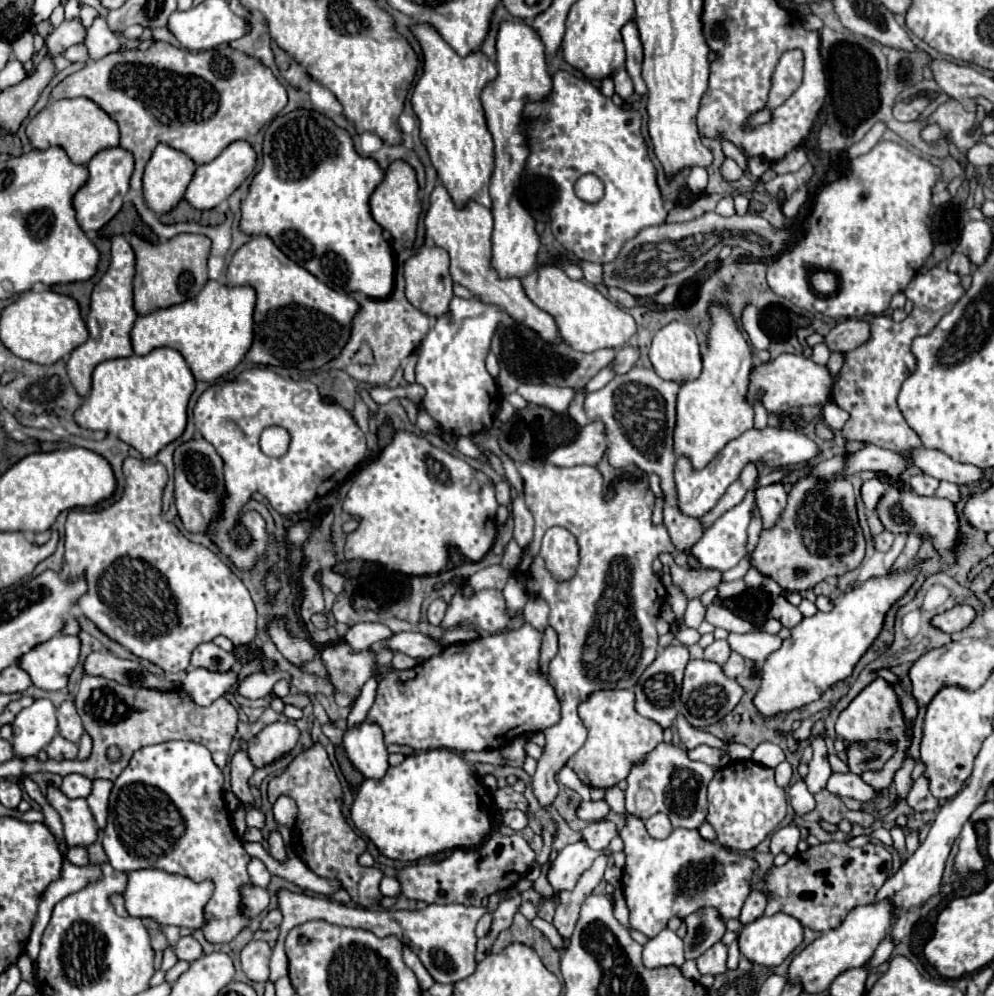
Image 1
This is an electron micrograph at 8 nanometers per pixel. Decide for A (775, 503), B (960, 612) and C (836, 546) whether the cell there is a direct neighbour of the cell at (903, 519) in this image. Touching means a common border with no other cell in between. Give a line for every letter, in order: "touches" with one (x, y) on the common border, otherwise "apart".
A: apart
B: apart
C: apart

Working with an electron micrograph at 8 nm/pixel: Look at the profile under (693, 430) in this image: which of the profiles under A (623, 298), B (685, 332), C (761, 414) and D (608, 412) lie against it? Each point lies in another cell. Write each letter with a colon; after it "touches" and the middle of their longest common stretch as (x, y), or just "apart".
A: apart
B: touches (699, 374)
C: touches (753, 414)
D: touches (675, 421)

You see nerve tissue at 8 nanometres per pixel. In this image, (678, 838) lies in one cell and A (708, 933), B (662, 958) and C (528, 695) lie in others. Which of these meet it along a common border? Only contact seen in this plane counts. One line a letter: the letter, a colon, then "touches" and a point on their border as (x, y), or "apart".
A: touches (706, 907)
B: touches (658, 933)
C: apart

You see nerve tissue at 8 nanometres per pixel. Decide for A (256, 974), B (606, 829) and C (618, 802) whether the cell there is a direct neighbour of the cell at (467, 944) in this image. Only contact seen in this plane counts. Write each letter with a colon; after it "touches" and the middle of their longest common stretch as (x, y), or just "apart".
A: touches (269, 962)
B: apart
C: apart

